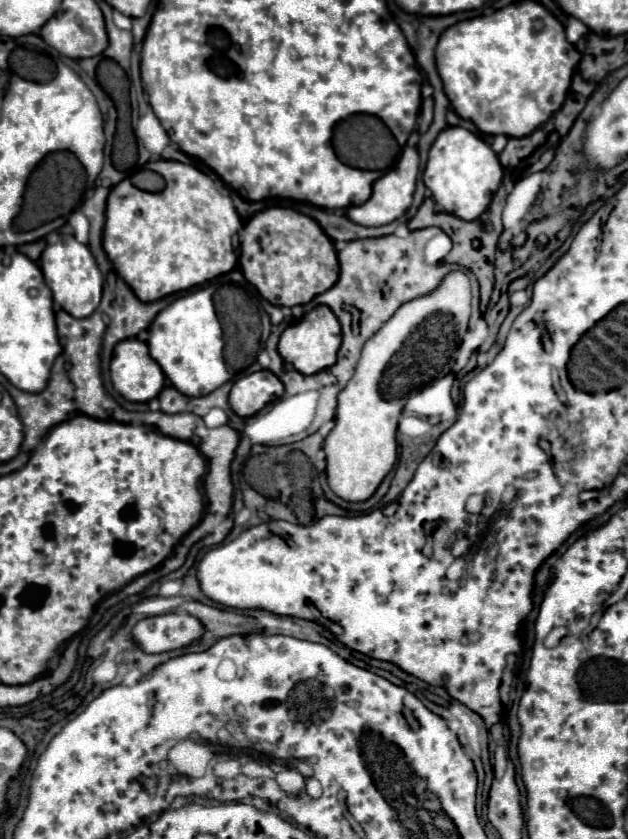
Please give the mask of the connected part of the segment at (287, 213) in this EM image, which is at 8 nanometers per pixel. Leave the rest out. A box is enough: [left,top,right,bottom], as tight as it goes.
[239,208,339,306]

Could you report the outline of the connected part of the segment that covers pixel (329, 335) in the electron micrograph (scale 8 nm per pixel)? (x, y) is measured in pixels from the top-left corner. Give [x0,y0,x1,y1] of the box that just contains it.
[279,304,341,374]

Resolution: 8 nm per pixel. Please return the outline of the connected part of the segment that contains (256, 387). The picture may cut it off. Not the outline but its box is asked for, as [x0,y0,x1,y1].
[229,370,283,418]

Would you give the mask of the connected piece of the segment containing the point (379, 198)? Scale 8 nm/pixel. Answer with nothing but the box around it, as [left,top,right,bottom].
[347,146,419,226]

